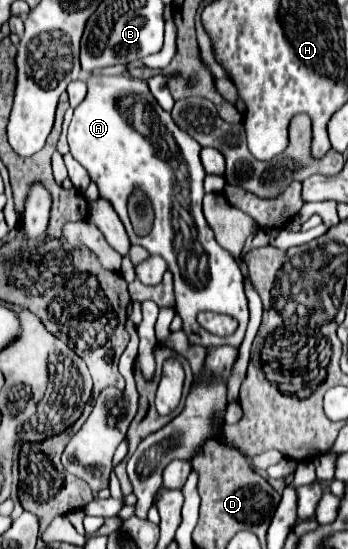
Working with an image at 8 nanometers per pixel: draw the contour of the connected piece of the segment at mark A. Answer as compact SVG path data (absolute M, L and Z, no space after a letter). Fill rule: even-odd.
M91 74L87 78L87 96L85 100L75 108L73 120L69 124L69 148L71 156L89 172L91 180L99 186L99 196L107 200L115 212L119 214L121 222L127 228L127 234L131 238L131 244L141 244L149 250L149 254L157 254L165 258L169 270L173 272L175 280L175 312L183 318L183 330L189 336L191 344L201 346L237 346L243 342L247 322L249 322L249 308L247 308L247 296L243 292L243 276L235 262L235 258L223 250L215 238L211 228L207 226L203 212L201 212L201 200L203 200L203 180L205 180L205 168L201 164L201 146L195 142L193 136L189 136L185 130L181 130L169 112L165 112L157 100L153 98L149 86L145 80L137 80L131 76L103 76L103 74ZM133 194L143 194L155 212L153 230L147 236L137 236L130 222L127 200ZM203 310L213 310L217 314L229 314L233 316L239 326L235 334L231 336L213 336L203 326L197 324L195 316Z

